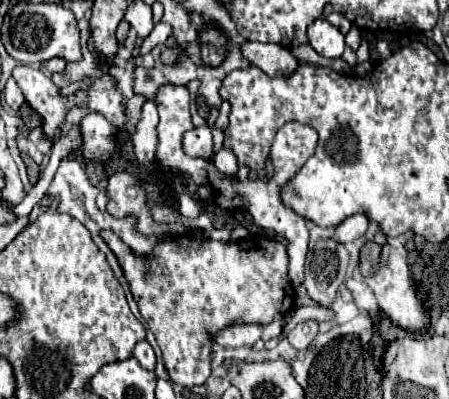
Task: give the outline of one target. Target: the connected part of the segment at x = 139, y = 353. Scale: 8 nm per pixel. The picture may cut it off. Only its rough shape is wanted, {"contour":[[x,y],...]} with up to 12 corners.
{"contour":[[147,340],[139,342],[133,358],[145,368],[155,370],[157,358]]}

